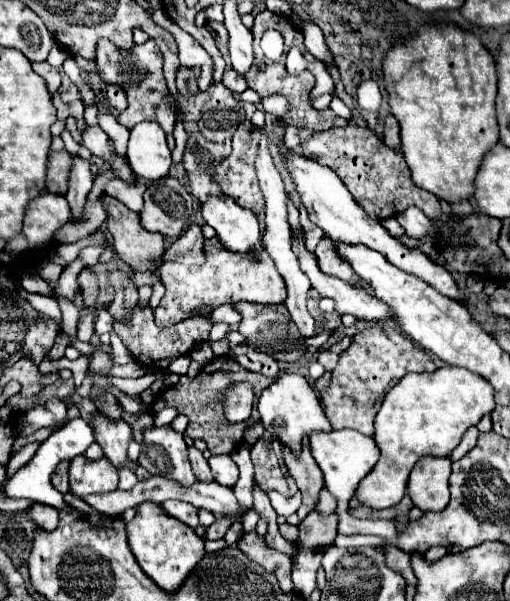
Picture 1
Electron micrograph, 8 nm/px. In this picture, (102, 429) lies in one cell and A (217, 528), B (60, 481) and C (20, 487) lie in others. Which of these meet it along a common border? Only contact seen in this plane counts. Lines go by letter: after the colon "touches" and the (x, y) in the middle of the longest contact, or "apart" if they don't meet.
A: apart
B: apart
C: touches (92, 431)

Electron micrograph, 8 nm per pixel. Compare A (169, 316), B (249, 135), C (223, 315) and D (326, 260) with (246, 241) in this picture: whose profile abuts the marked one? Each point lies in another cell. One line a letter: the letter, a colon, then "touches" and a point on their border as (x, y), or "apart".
A: touches (228, 249)
B: touches (238, 204)
C: apart
D: apart

